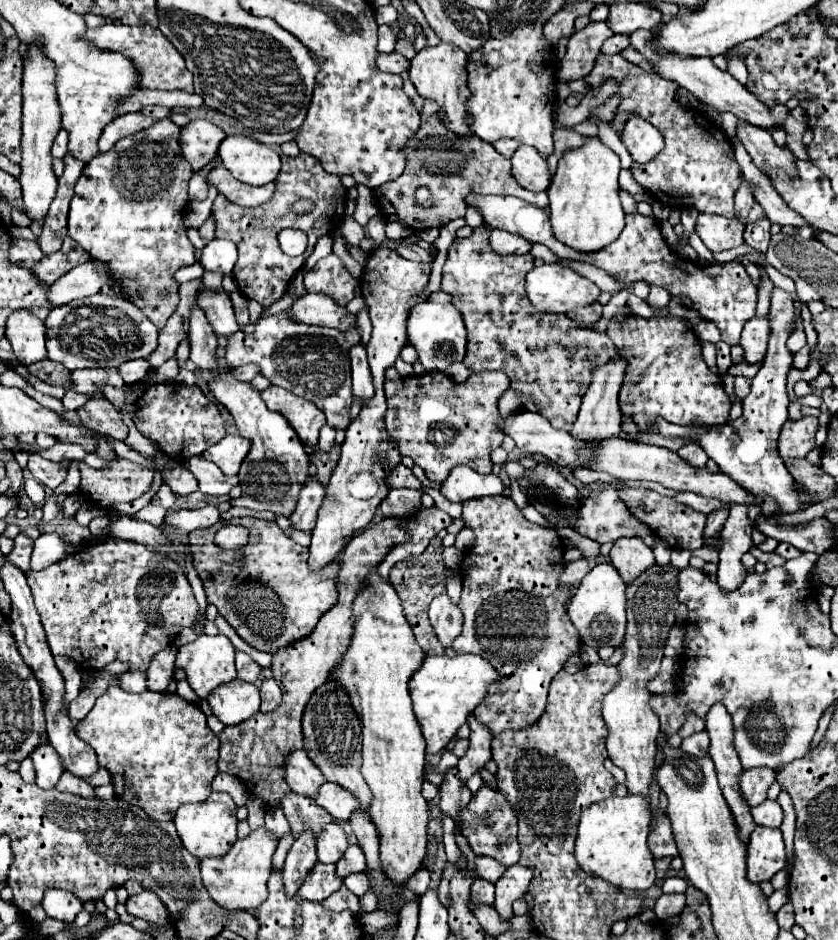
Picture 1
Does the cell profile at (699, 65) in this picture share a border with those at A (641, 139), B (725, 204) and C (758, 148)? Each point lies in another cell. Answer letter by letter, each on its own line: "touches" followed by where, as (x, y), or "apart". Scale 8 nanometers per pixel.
A: apart
B: touches (667, 79)
C: touches (754, 125)

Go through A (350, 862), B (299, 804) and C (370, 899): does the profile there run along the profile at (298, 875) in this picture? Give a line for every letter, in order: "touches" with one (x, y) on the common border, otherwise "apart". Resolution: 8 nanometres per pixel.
A: apart
B: touches (306, 831)
C: apart

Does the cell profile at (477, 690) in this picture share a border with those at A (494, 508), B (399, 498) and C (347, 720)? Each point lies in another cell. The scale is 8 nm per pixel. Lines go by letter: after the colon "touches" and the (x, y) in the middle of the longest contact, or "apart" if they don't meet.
A: touches (494, 670)
B: apart
C: apart

